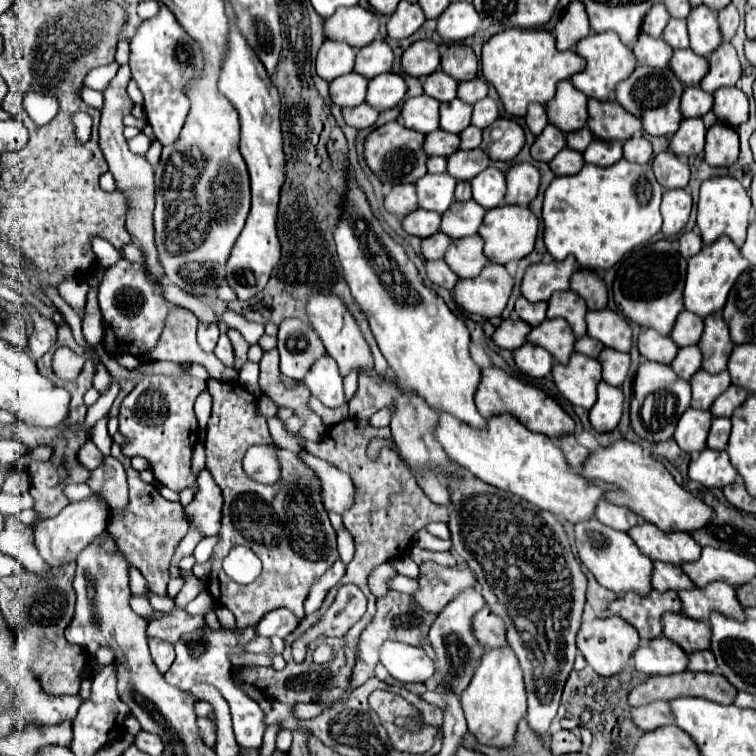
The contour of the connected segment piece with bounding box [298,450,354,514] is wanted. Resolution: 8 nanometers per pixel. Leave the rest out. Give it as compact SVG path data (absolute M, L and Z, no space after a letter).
M304 450L298 452L298 458L314 470L314 474L322 482L322 502L328 510L334 510L336 514L342 514L352 502L354 502L354 488L350 476L346 472L334 468L330 462L324 462L318 456L312 456Z

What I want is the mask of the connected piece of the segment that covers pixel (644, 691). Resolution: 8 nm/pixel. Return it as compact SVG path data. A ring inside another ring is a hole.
M680 672L670 676L652 676L634 688L628 696L630 706L646 706L656 700L674 700L684 696L700 696L718 704L732 704L736 688L722 676L710 672Z

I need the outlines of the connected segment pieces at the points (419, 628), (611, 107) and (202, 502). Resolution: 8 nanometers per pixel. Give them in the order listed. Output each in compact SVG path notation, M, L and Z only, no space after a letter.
M390 590L386 598L378 598L378 610L372 618L372 622L366 626L366 630L360 636L358 642L358 662L354 668L354 674L362 678L362 682L366 682L368 678L374 676L374 668L378 664L378 650L386 640L398 640L404 644L412 644L412 646L422 646L422 640L426 638L432 622L436 620L436 614L422 610L410 596Z
M588 100L588 128L600 140L628 140L642 130L642 122L616 102Z
M206 468L198 472L196 482L198 482L198 490L204 494L196 494L194 502L186 506L184 510L188 520L194 522L200 532L204 532L206 536L214 536L220 532L222 492Z

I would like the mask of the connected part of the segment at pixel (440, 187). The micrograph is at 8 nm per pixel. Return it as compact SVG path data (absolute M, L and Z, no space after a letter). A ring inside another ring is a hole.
M424 174L414 182L418 206L444 214L450 202L454 202L456 180L448 174Z

